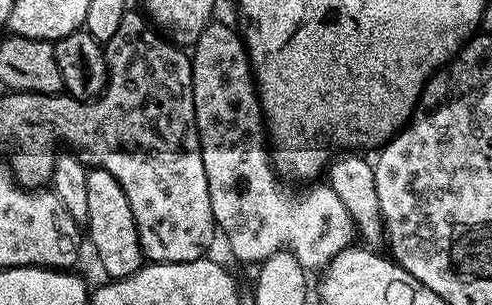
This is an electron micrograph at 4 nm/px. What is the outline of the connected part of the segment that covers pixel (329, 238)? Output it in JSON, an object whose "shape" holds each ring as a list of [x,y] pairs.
{"shape":[[[209,23],[205,31],[201,31],[190,58],[195,122],[201,143],[201,159],[205,163],[205,179],[209,183],[209,203],[213,207],[218,232],[227,240],[232,255],[239,261],[261,263],[269,259],[269,255],[286,251],[297,259],[300,270],[321,271],[341,251],[356,244],[354,219],[330,184],[311,183],[308,189],[290,189],[279,182],[281,177],[269,148],[269,130],[265,124],[263,106],[259,104],[259,91],[255,87],[247,47],[236,30],[234,33],[227,25],[215,24]]]}

